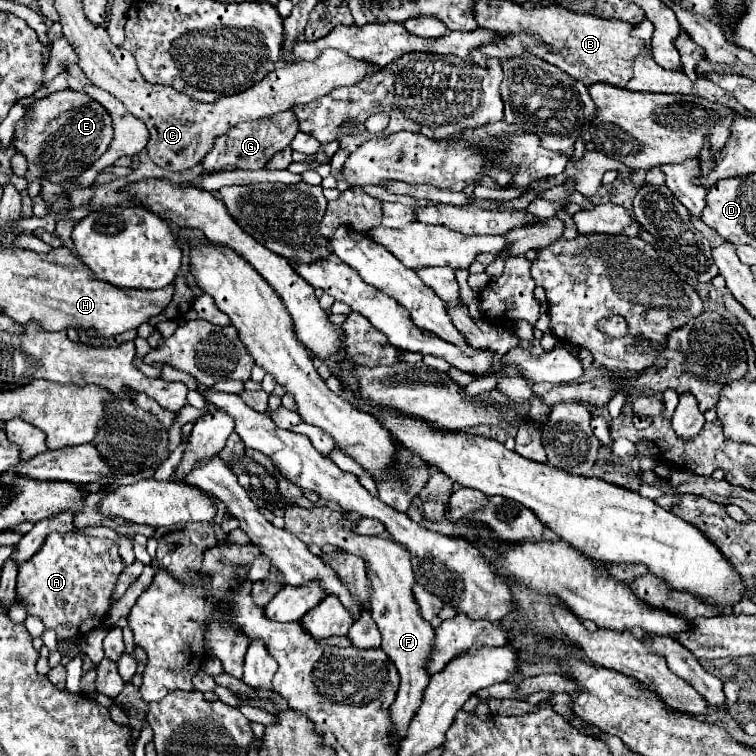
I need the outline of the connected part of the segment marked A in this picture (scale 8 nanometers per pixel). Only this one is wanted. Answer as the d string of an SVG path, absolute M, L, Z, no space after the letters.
M51 533L47 535L43 547L23 565L19 565L17 595L27 603L27 613L37 615L45 623L45 627L55 629L59 639L81 637L101 625L101 621L105 619L111 607L111 591L121 571L123 559L119 555L119 547L111 539L89 537L83 533Z

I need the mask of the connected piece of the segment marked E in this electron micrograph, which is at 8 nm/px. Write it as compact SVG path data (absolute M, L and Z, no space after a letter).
M73 89L55 91L43 99L37 99L31 109L31 123L27 123L23 131L19 131L19 123L15 125L15 135L19 135L19 151L29 163L27 181L33 181L35 177L47 177L53 183L77 179L107 151L113 141L111 115L87 93Z

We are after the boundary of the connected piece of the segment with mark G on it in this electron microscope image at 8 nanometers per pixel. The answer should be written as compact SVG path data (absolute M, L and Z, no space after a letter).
M283 111L279 115L273 115L267 119L257 119L251 123L239 123L215 141L215 147L203 159L205 171L211 173L215 169L225 169L229 165L235 165L239 169L261 169L267 165L267 161L277 151L291 145L297 131L299 131L299 123L297 123L293 111Z

